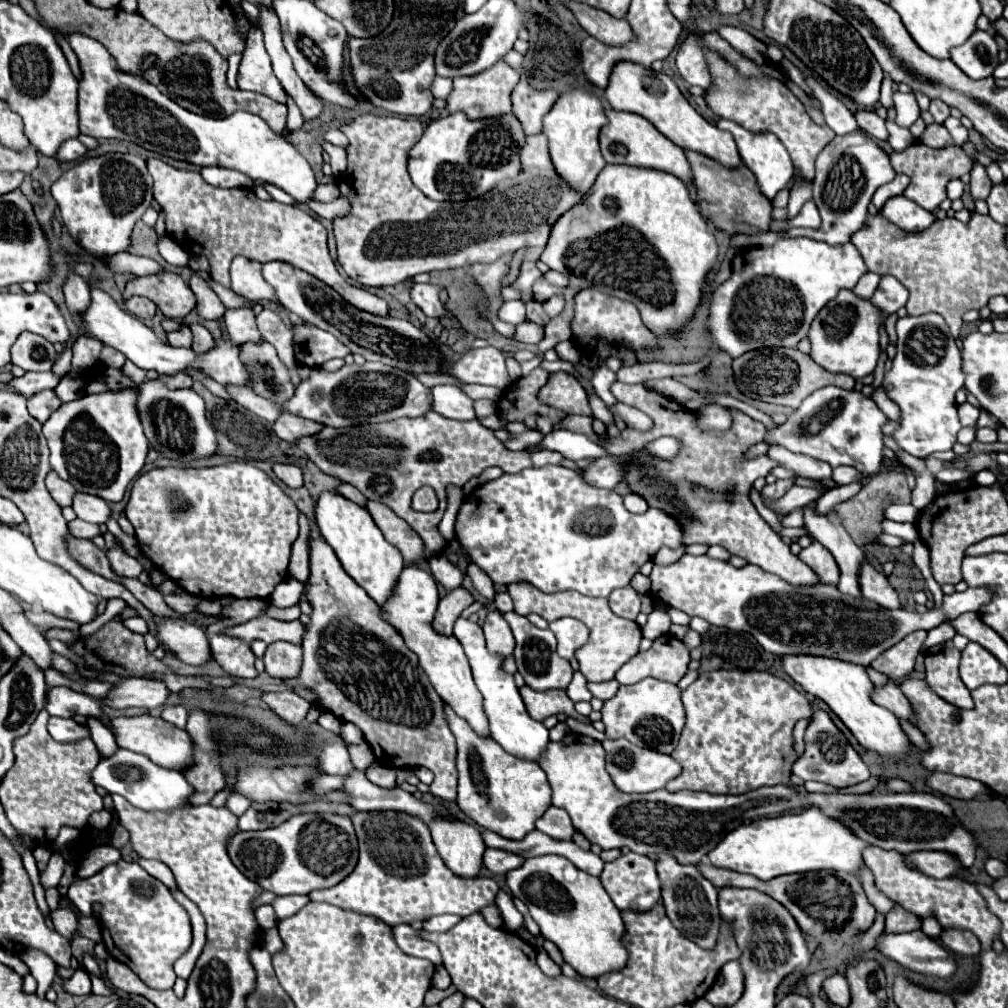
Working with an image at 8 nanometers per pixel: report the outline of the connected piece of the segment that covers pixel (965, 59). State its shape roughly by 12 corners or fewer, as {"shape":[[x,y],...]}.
{"shape":[[976,30],[952,48],[952,62],[974,80],[998,66],[994,36]]}

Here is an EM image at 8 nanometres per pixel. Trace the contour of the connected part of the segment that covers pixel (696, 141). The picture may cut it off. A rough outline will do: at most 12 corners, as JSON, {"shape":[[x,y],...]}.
{"shape":[[614,66],[606,98],[682,150],[742,166],[732,134],[704,120],[674,80]]}

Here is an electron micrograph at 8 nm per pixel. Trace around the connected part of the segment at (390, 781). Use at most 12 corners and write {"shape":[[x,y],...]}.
{"shape":[[368,768],[366,776],[382,788],[396,786],[390,768]]}

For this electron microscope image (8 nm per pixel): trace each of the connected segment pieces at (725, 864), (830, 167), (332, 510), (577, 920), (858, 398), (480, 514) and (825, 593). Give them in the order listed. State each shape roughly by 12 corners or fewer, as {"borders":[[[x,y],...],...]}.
{"borders":[[[818,806],[758,818],[708,854],[762,880],[860,876],[868,842]],[[862,130],[816,158],[810,236],[850,242],[872,194],[896,172]],[[324,492],[316,524],[378,604],[404,564],[368,510]],[[564,856],[506,874],[582,976],[626,964],[620,910]],[[860,390],[810,394],[762,442],[860,470],[816,514],[882,470],[888,416]],[[564,466],[502,474],[456,540],[494,584],[610,596],[678,516]],[[684,554],[650,596],[750,632],[776,656],[868,666],[906,634],[980,612],[994,590],[926,614],[754,564]]]}

